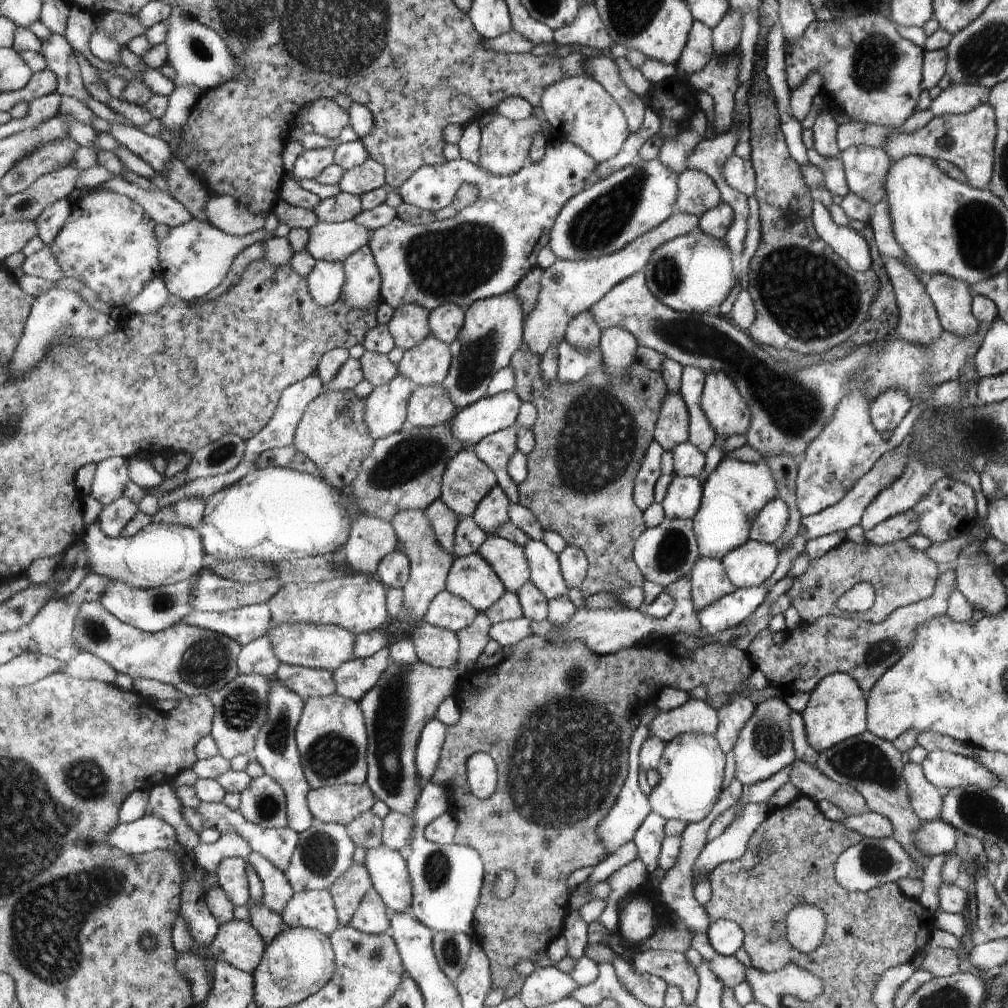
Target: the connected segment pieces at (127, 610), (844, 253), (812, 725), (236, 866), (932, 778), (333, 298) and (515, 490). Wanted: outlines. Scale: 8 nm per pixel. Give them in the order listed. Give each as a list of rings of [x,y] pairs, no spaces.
[[[111,580],[109,588],[101,596],[101,603],[119,620],[132,624],[143,632],[159,634],[180,625],[193,612],[193,606],[189,602],[191,590],[191,580],[159,588],[133,588],[121,580]]]
[[[820,202],[811,203],[811,222],[817,236],[842,258],[849,268],[858,273],[870,268],[869,249],[865,240],[859,233],[835,224]]]
[[[845,673],[823,676],[809,692],[809,699],[800,713],[805,728],[805,738],[815,752],[825,752],[834,744],[853,738],[866,730],[866,698],[858,684]]]
[[[225,858],[217,871],[220,887],[235,906],[249,904],[249,882],[245,872],[245,859]]]
[[[942,750],[926,753],[920,768],[927,782],[937,789],[976,786],[987,790],[993,784],[1002,784],[995,774],[977,761]]]
[[[317,260],[313,272],[307,276],[311,298],[321,306],[336,304],[345,281],[344,263]]]
[[[509,427],[486,436],[474,448],[477,456],[496,473],[498,485],[507,494],[511,504],[520,503],[519,488],[508,471],[509,462],[518,449],[517,441],[516,427]]]

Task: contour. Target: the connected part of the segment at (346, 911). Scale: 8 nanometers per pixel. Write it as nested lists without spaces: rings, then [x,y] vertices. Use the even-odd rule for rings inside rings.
[[[353,861],[349,872],[331,886],[330,891],[336,902],[341,928],[350,926],[349,922],[359,910],[365,894],[373,887],[372,876],[368,868],[363,864],[357,864],[357,861]]]

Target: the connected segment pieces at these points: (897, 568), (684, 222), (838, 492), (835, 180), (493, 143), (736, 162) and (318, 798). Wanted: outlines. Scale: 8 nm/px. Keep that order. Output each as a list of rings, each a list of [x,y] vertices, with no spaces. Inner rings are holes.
[[[844,539],[823,556],[809,560],[806,570],[792,579],[791,586],[785,594],[789,596],[790,605],[797,610],[800,622],[813,624],[817,618],[823,618],[825,615],[840,615],[841,611],[835,606],[837,598],[857,582],[867,582],[874,592],[871,608],[862,613],[848,613],[846,616],[867,624],[879,624],[893,610],[931,596],[936,578],[935,562],[929,560],[923,552],[910,549],[905,539],[883,546],[867,542],[853,544]]]
[[[677,211],[667,222],[653,228],[645,236],[637,238],[635,242],[631,242],[627,248],[619,250],[617,254],[601,256],[601,258],[593,260],[583,260],[583,262],[555,260],[550,267],[544,270],[539,302],[537,302],[534,312],[531,312],[529,318],[525,320],[524,342],[527,342],[529,350],[543,358],[551,346],[559,348],[567,336],[567,328],[569,328],[573,318],[577,318],[579,314],[591,309],[620,282],[635,274],[643,273],[646,264],[649,264],[649,260],[653,256],[653,252],[657,252],[657,248],[661,248],[663,244],[667,244],[678,236],[687,234],[697,226],[699,226],[697,216],[689,216],[689,214]]]
[[[857,384],[851,392],[835,404],[835,412],[825,423],[821,432],[807,444],[807,448],[796,458],[795,502],[801,517],[811,516],[839,502],[845,493],[861,477],[873,468],[880,456],[889,452],[887,444],[875,432],[869,420],[869,405],[859,392]]]
[[[812,148],[806,149],[807,162],[815,166],[817,170],[821,170],[823,174],[823,184],[825,188],[831,192],[832,195],[844,197],[849,189],[847,188],[842,162],[837,158],[823,158],[819,156]]]
[[[496,115],[489,124],[482,128],[479,165],[495,174],[495,176],[511,176],[517,174],[517,172],[530,163],[530,150],[533,142],[535,142],[535,136],[543,133],[541,120],[535,116],[514,121],[510,118]]]
[[[731,154],[721,168],[721,178],[729,188],[737,190],[747,198],[754,194],[754,172],[750,160],[743,160]]]
[[[345,783],[312,789],[308,805],[317,822],[349,826],[377,804],[376,793],[365,784]]]

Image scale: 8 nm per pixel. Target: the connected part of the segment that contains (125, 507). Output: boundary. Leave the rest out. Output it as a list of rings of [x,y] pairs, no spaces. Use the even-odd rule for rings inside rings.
[[[121,496],[113,504],[104,506],[99,521],[101,530],[109,538],[118,538],[124,534],[125,527],[137,516],[140,511],[140,505],[135,500]]]

